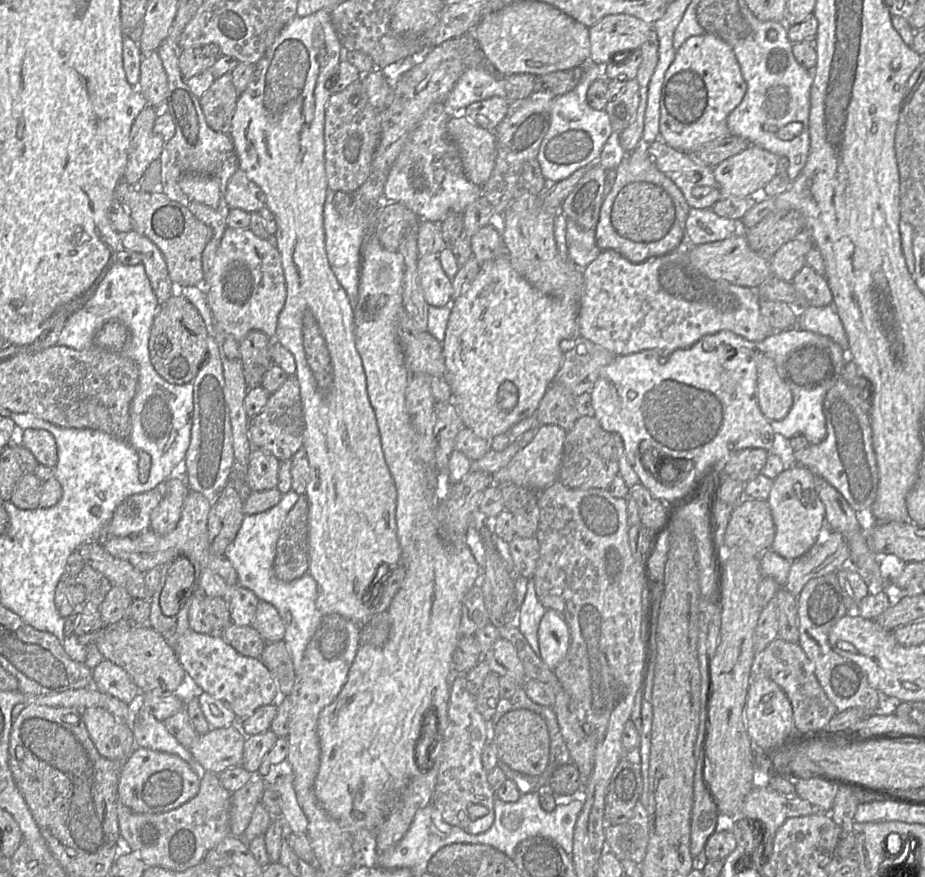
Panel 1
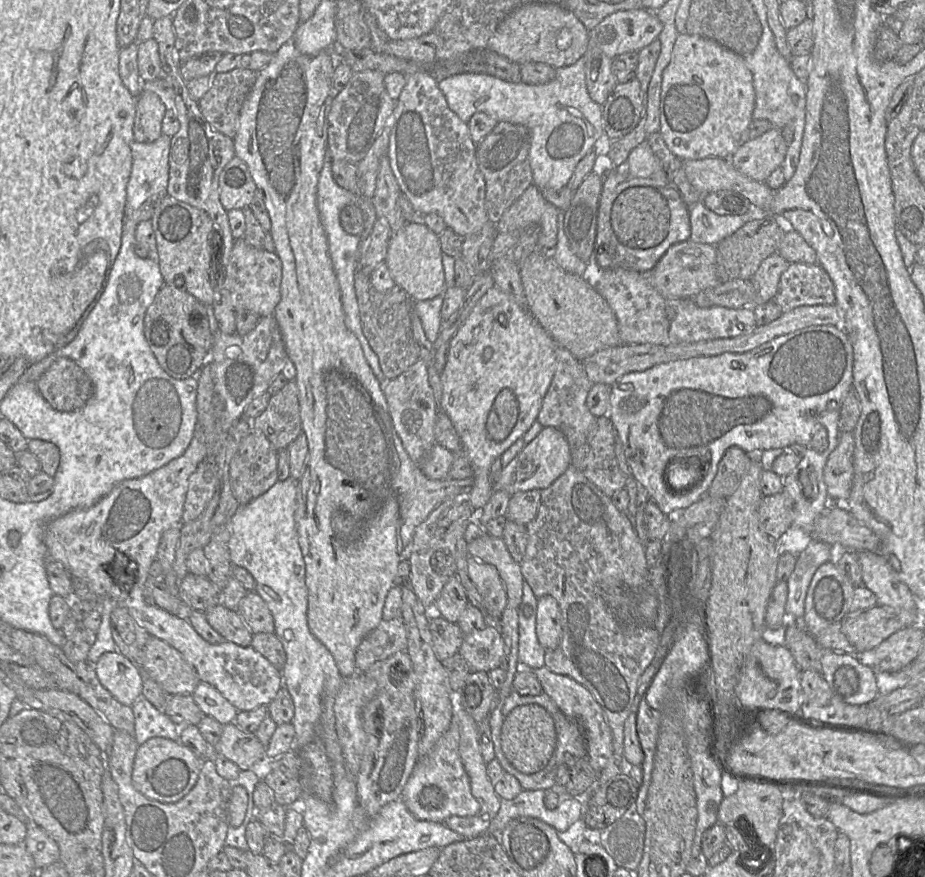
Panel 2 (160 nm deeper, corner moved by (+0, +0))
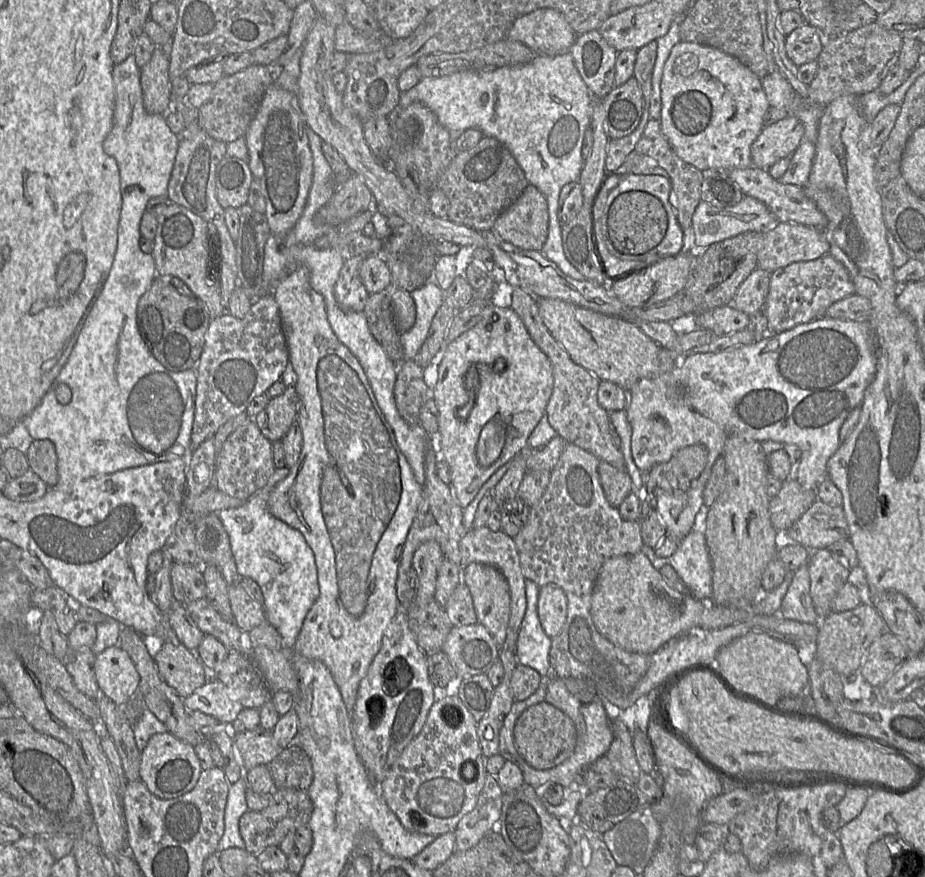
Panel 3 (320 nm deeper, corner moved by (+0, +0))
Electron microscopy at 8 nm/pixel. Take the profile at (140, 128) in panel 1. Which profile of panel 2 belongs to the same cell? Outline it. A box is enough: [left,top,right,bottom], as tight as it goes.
[134,90,167,143]

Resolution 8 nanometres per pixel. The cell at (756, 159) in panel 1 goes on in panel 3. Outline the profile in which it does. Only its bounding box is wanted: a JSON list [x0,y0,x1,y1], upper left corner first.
[752,116,804,170]

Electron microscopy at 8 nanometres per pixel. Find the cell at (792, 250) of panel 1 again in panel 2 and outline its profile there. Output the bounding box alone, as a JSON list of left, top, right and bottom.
[751,253,789,304]

